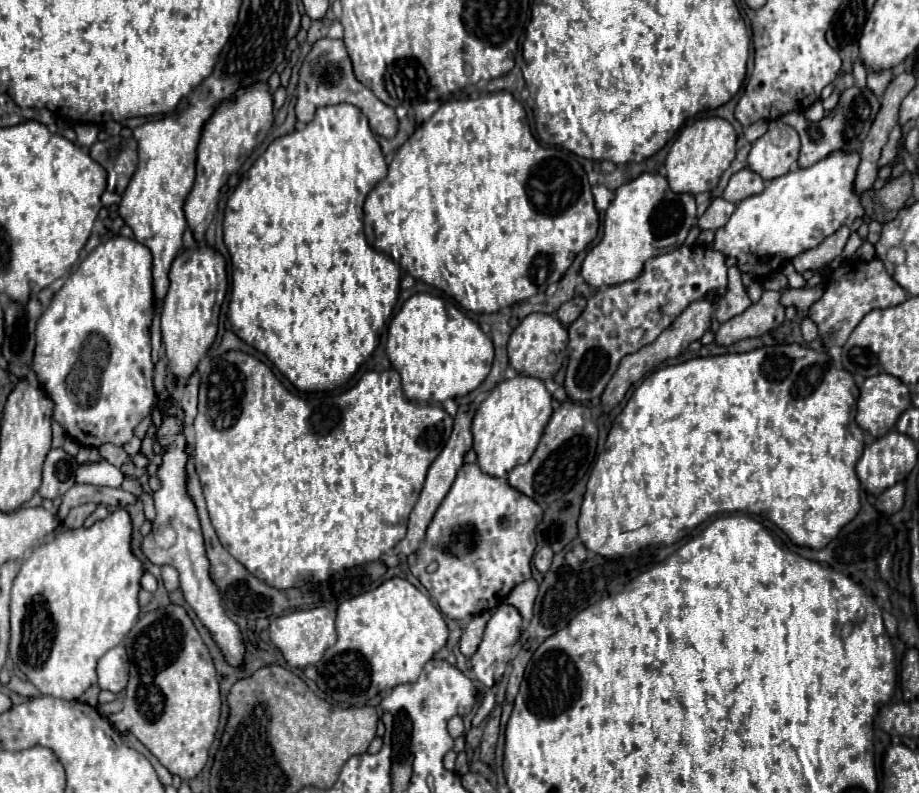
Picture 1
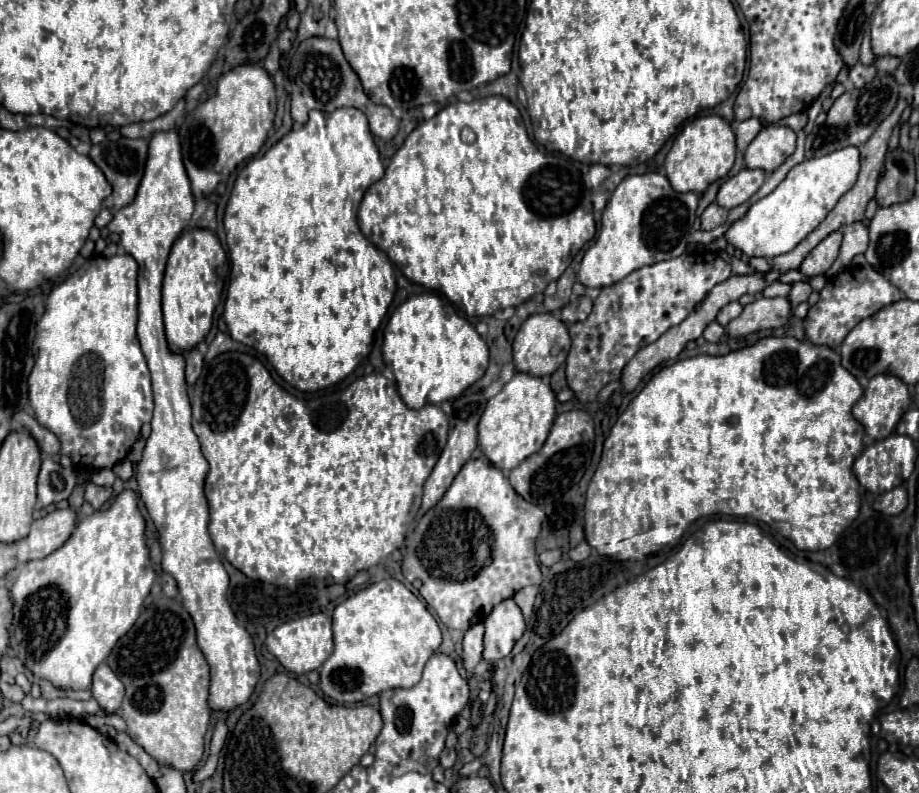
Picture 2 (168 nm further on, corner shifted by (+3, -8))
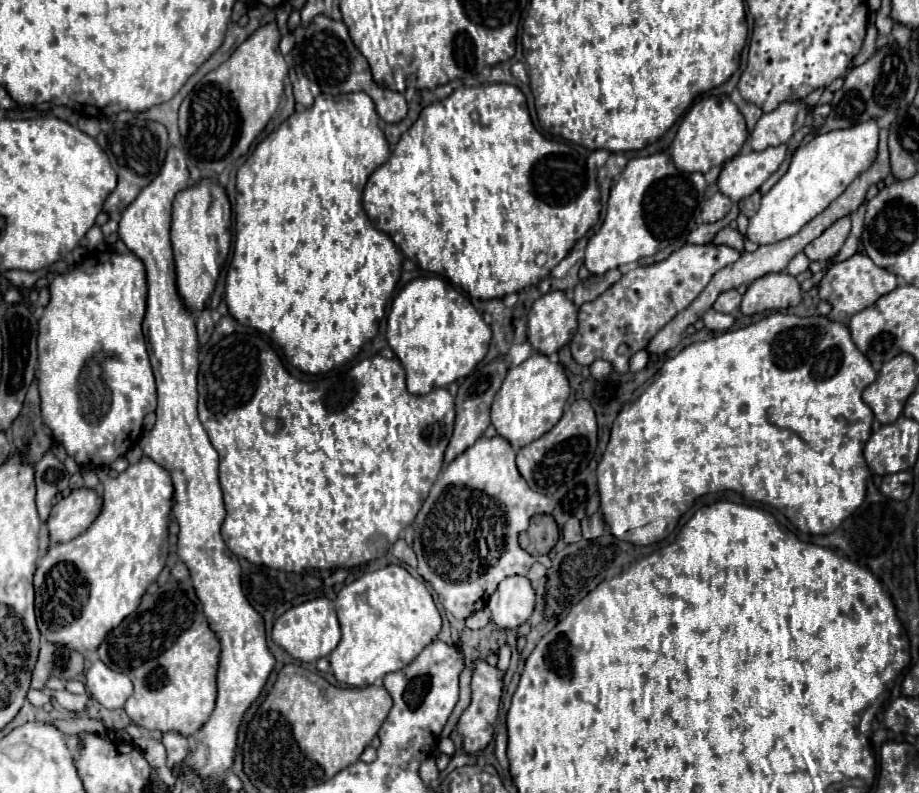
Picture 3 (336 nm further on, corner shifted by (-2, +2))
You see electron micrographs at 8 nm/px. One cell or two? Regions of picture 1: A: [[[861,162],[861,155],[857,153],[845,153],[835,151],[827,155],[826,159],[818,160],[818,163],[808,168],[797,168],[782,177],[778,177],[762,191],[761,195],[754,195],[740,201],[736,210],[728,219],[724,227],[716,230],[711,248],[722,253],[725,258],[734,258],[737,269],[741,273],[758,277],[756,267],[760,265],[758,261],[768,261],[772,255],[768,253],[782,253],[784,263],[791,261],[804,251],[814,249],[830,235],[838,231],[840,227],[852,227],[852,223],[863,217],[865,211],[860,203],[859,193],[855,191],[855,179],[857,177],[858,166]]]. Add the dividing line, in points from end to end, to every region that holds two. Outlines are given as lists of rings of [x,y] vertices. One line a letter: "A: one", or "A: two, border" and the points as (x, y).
A: one

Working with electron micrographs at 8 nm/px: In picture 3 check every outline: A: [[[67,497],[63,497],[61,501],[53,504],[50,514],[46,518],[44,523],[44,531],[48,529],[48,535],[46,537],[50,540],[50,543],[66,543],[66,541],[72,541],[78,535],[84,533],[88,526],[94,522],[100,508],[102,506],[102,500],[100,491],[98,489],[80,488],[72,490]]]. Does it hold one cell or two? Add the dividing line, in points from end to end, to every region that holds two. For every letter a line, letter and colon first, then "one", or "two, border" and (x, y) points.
A: one

